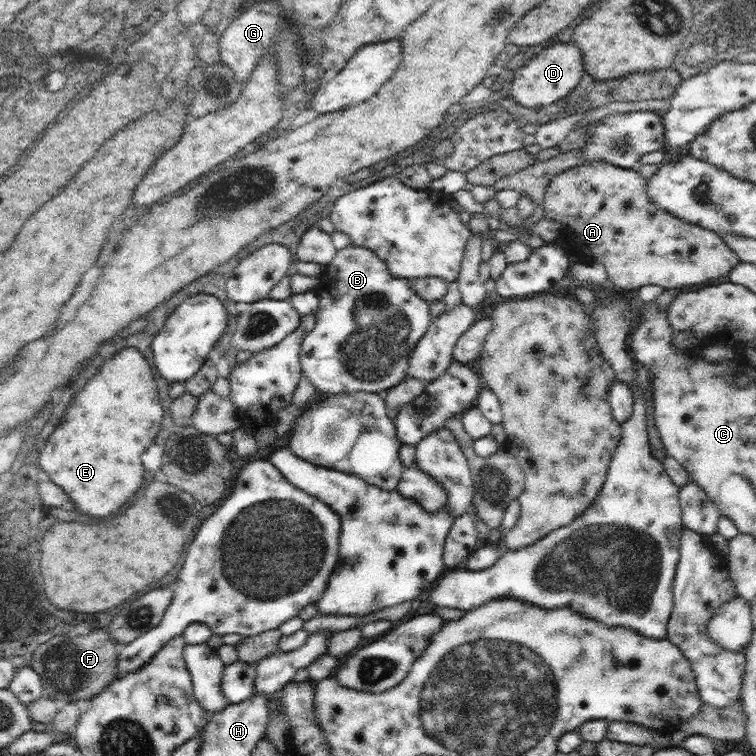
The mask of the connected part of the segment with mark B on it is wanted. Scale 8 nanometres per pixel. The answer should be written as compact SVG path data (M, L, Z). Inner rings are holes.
M350 244L336 253L333 262L326 265L320 275L320 310L315 313L315 327L302 341L299 356L301 374L308 377L312 388L327 394L388 390L407 376L410 355L429 330L432 317L429 303L416 294L409 279L392 274L373 250Z

